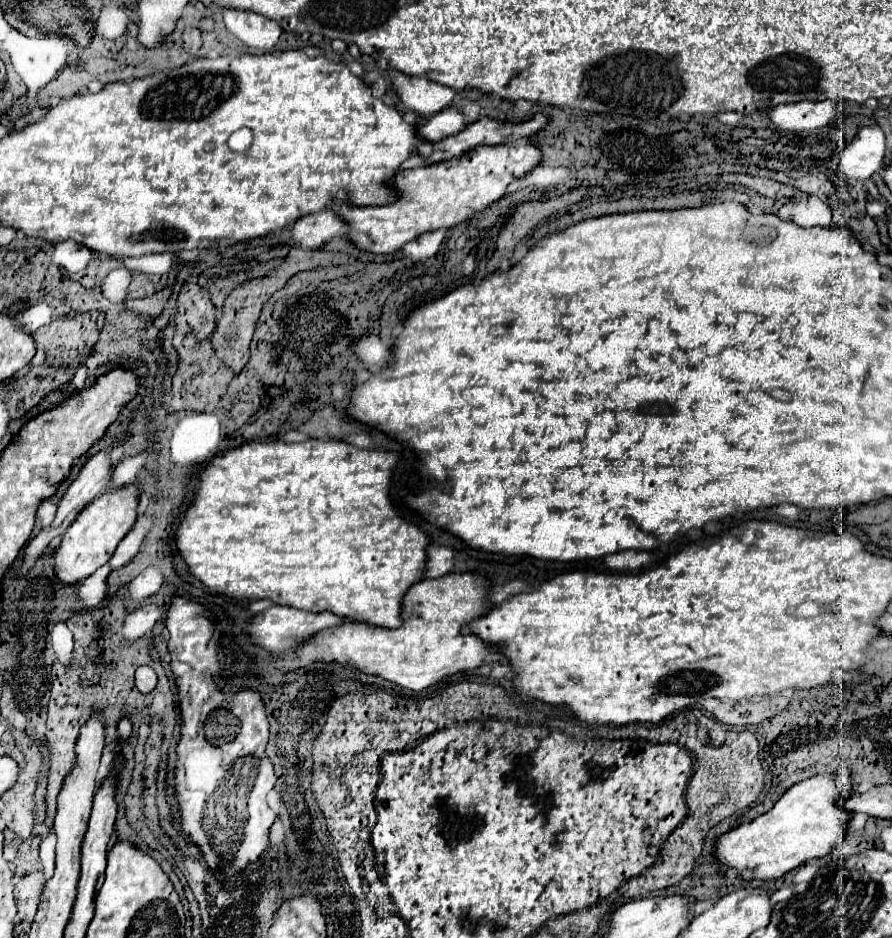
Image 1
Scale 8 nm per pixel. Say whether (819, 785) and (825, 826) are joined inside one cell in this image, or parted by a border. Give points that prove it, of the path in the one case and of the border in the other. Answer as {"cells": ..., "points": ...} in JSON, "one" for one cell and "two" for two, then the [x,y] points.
{"cells":"one","points":[[825,806]]}

